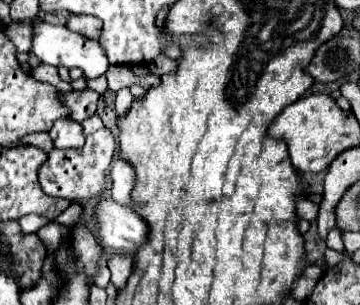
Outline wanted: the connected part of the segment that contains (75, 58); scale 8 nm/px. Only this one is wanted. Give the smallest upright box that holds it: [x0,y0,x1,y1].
[33,20,109,78]

